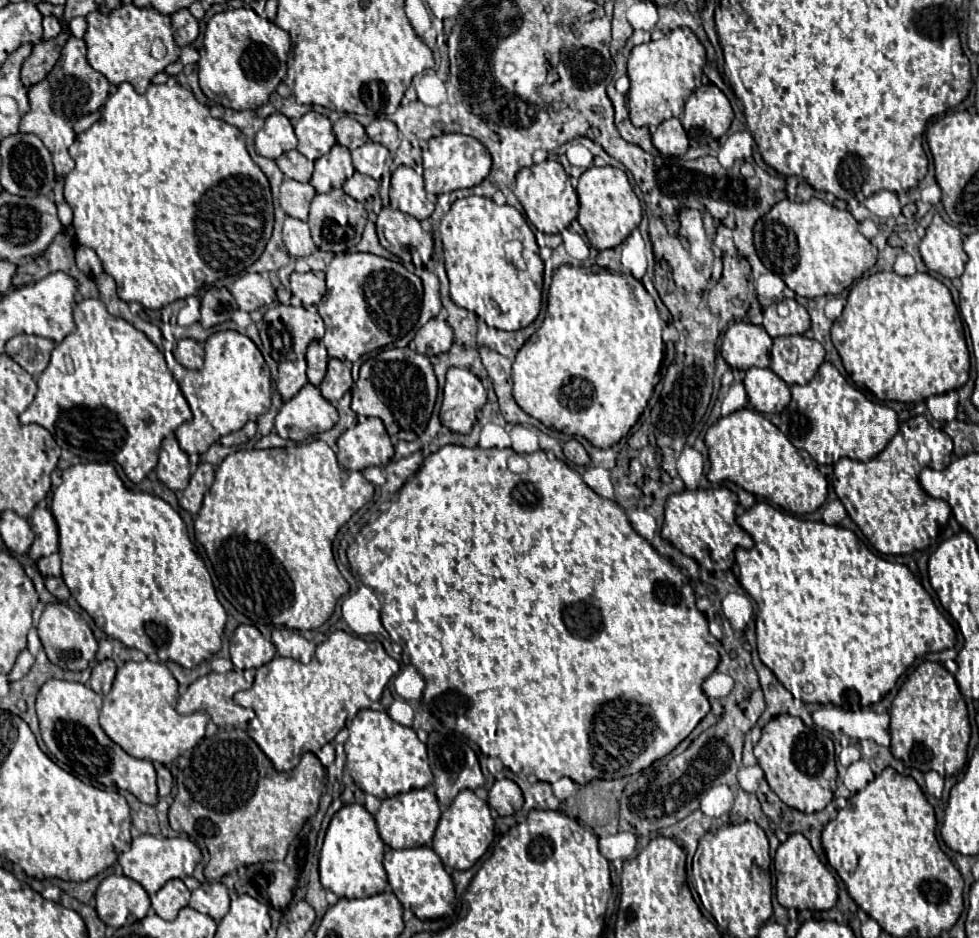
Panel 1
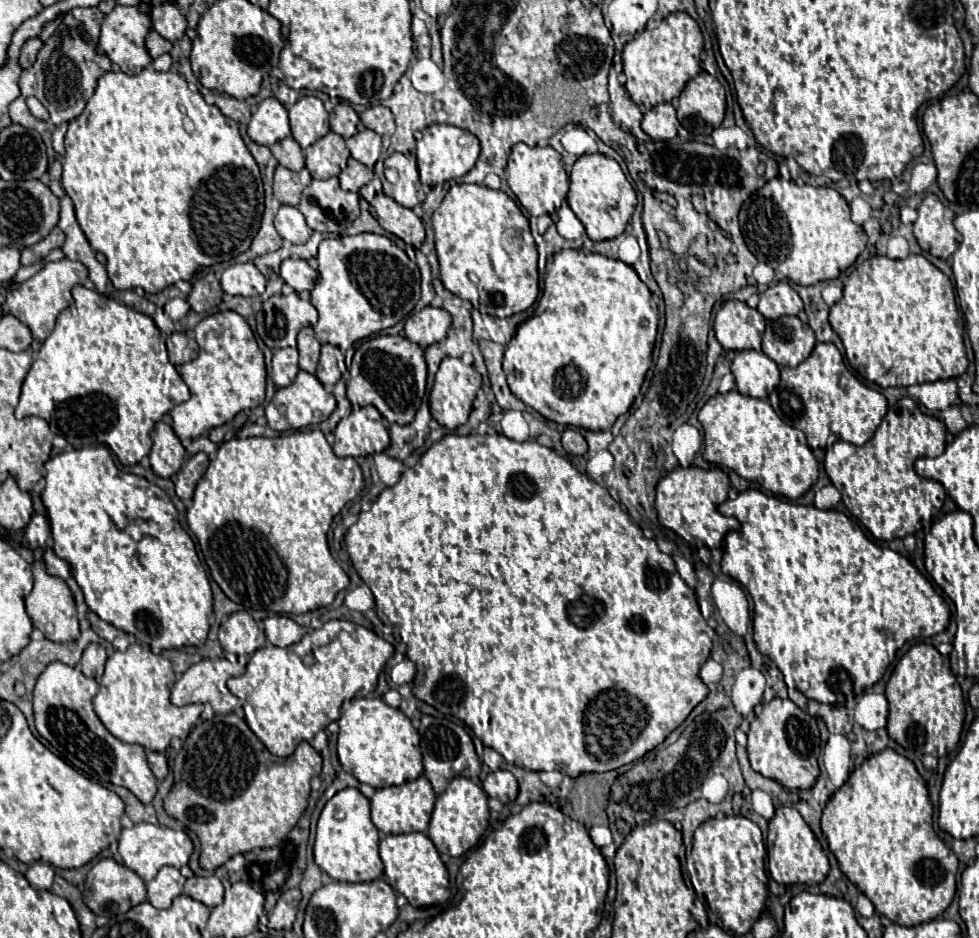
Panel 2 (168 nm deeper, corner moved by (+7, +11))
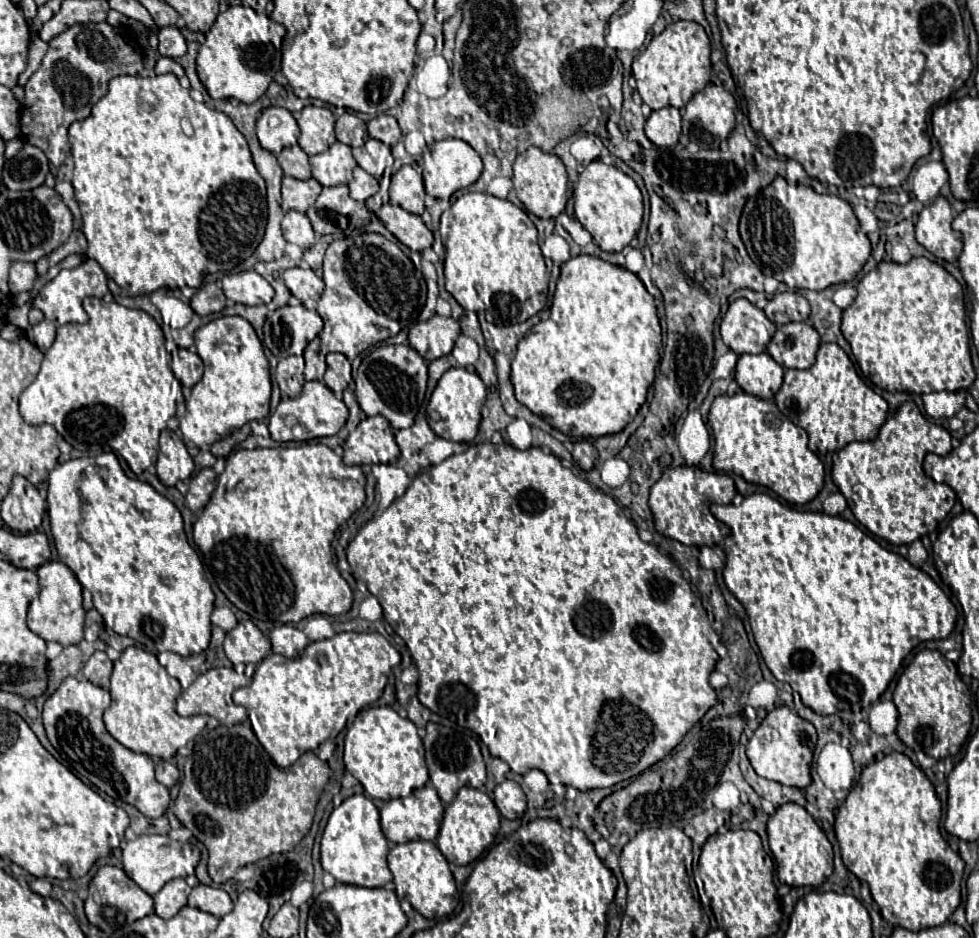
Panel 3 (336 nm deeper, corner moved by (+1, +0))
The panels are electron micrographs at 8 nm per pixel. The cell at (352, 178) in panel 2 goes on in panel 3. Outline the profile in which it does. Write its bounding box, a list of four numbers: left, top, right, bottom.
[350,169,378,201]

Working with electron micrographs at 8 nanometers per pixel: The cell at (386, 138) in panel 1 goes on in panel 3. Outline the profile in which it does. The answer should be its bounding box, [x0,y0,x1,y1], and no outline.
[368,115,402,147]

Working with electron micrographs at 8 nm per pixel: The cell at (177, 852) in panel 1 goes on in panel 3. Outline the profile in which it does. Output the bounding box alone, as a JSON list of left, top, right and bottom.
[123,831,200,895]

